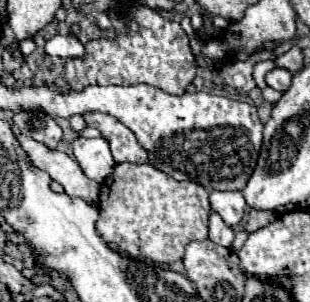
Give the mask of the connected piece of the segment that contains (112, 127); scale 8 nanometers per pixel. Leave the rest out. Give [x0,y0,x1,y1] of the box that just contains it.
[83,112,149,164]

